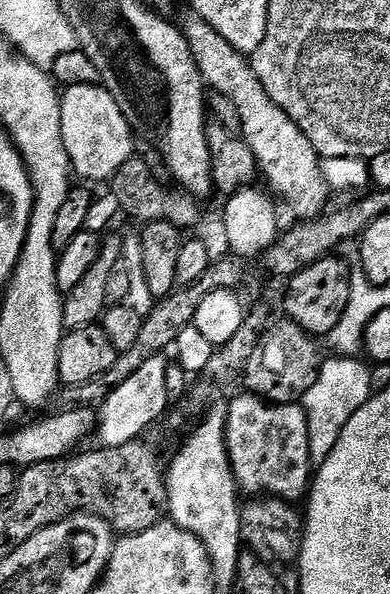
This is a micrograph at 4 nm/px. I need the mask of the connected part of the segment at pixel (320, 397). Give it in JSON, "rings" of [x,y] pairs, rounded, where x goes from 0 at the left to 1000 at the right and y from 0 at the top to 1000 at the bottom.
{"rings":[[[838,601],[815,623],[815,638],[772,673],[772,685],[790,707],[790,734],[795,736],[795,768],[808,779],[823,781],[862,754],[862,741],[872,741],[872,727],[923,694],[923,687],[954,668],[951,618],[936,616],[918,603]]]}

